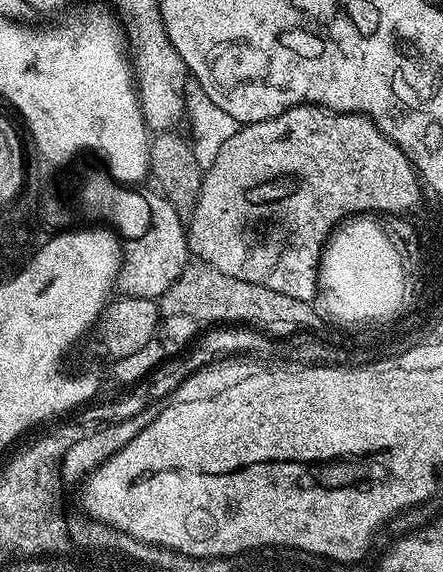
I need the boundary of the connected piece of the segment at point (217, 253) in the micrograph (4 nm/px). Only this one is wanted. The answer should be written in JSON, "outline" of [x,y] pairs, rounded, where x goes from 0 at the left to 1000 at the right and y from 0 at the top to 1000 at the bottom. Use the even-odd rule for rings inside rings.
{"outline":[[[693,185],[691,191],[634,194],[634,201],[616,201],[616,208],[598,208],[589,215],[571,215],[540,224],[517,250],[506,250],[490,278],[481,278],[476,290],[458,304],[454,334],[445,341],[440,367],[427,374],[422,397],[422,434],[433,451],[467,448],[467,453],[492,463],[494,470],[510,472],[517,479],[537,479],[537,484],[567,491],[594,491],[594,497],[637,505],[659,512],[666,519],[700,519],[709,505],[709,491],[684,491],[684,463],[711,465],[711,449],[720,435],[720,421],[729,420],[729,407],[738,406],[756,381],[792,365],[869,364],[914,365],[935,358],[941,365],[937,346],[950,341],[950,330],[937,325],[946,306],[937,299],[928,280],[905,264],[905,257],[883,247],[849,222],[835,205],[817,198],[758,198],[752,191],[727,191],[716,185]]]}

